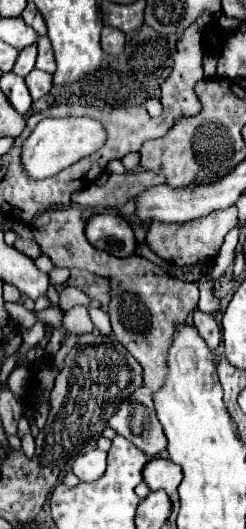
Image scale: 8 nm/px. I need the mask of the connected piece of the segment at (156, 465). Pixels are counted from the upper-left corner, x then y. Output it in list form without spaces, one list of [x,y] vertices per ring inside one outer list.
[[[153,458],[147,462],[147,466],[143,468],[143,480],[147,482],[147,486],[151,490],[165,490],[177,510],[177,486],[181,484],[181,468],[177,464],[173,464],[167,458]]]

